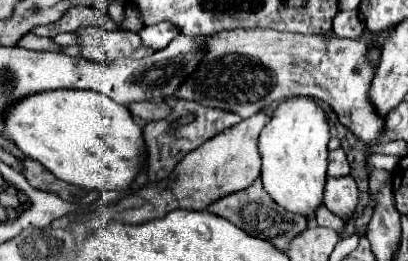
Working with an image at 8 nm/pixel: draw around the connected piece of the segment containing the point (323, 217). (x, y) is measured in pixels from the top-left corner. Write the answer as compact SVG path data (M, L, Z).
M323 204L315 210L315 222L317 222L319 226L335 228L337 232L341 232L343 226L345 226L345 220L341 220L337 214L333 214L333 212L331 212L327 206L323 206Z

